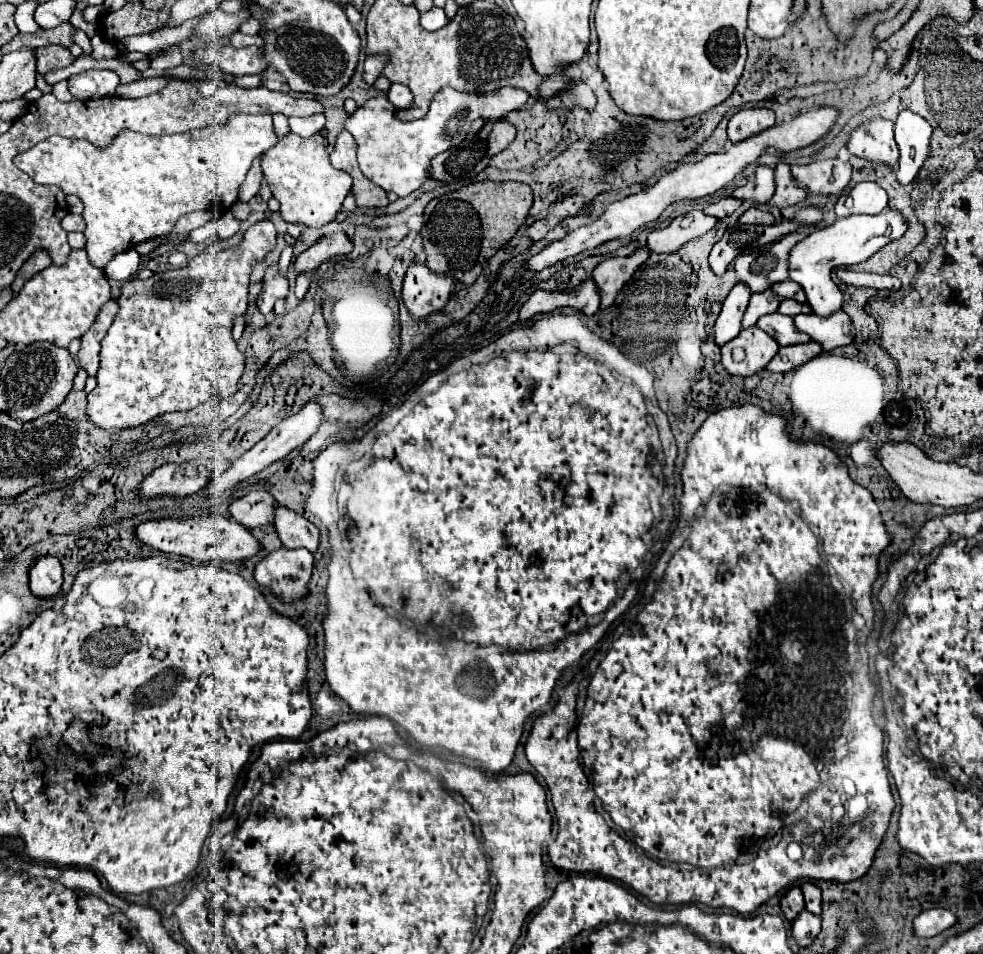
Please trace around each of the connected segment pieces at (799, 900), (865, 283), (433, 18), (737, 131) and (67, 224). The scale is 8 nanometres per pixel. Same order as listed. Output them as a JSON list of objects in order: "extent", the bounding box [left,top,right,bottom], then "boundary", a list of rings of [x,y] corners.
[{"extent":[781,887,803,921],"boundary":[[[791,887],[783,897],[781,897],[781,909],[789,921],[793,921],[803,909],[803,893],[801,887]]]},{"extent":[837,267,901,289],"boundary":[[[845,267],[837,269],[837,277],[847,285],[857,287],[875,287],[875,289],[899,289],[901,281],[893,275],[879,275],[879,273],[859,273]]]},{"extent":[421,7,447,31],"boundary":[[[433,7],[427,13],[421,13],[421,27],[427,31],[437,31],[445,27],[445,23],[447,23],[447,15],[439,7]]]},{"extent":[729,107,775,143],"boundary":[[[749,107],[749,109],[741,109],[737,111],[731,119],[729,119],[729,139],[733,143],[743,141],[759,131],[763,131],[765,127],[771,127],[775,123],[775,113],[767,107]]]},{"extent":[61,213,85,233],"boundary":[[[67,213],[65,219],[61,221],[61,227],[63,227],[67,233],[83,232],[85,230],[85,222],[81,215]]]}]

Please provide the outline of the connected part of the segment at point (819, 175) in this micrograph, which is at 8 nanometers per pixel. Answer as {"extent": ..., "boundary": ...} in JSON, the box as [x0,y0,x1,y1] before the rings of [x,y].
{"extent":[791,159,851,193],"boundary":[[[823,159],[807,165],[791,165],[793,177],[811,193],[839,193],[849,185],[851,165],[841,159]]]}

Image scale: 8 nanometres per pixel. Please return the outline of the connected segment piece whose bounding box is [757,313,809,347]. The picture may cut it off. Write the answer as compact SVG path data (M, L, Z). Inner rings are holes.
M771 313L771 315L761 317L757 321L757 327L761 331L765 331L767 335L771 335L781 347L797 345L797 343L807 343L809 341L809 335L797 331L793 327L793 319L787 317L787 315L781 315L781 313Z

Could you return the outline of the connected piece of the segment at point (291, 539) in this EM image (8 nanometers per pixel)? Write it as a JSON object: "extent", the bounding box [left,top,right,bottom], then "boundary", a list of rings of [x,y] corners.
{"extent":[273,507,319,553],"boundary":[[[275,507],[275,519],[273,525],[277,529],[277,535],[281,539],[281,543],[289,549],[297,549],[297,547],[305,547],[311,553],[317,549],[319,545],[319,529],[307,521],[305,517],[289,511],[287,507]]]}

